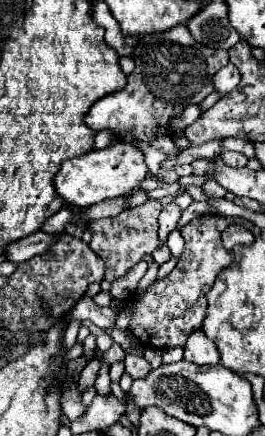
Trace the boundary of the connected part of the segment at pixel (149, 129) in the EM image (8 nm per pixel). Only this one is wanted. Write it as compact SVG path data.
M182 24L168 32L140 36L132 50L132 60L136 66L126 86L96 100L84 120L96 132L104 128L114 130L122 142L134 142L138 138L154 144L168 130L172 116L178 116L188 104L200 104L214 90L212 78L228 64L228 52L196 42Z

